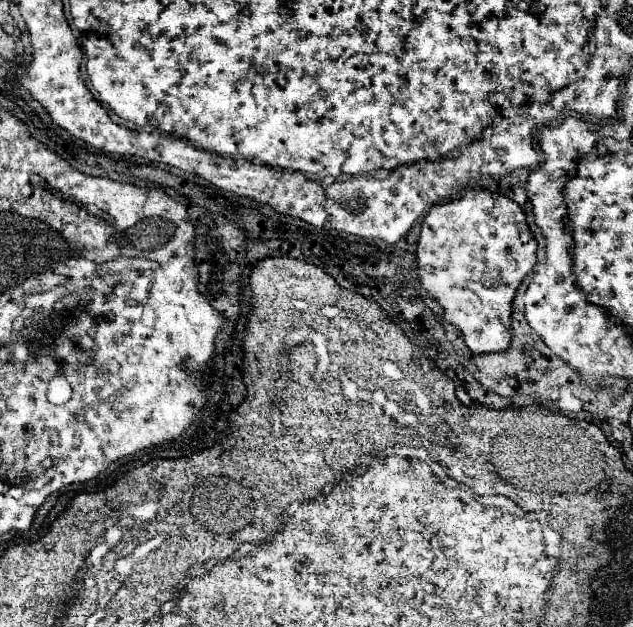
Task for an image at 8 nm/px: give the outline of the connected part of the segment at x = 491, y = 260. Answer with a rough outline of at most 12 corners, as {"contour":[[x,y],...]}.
{"contour":[[468,187],[430,209],[422,287],[474,355],[506,351],[536,265],[520,205]]}

